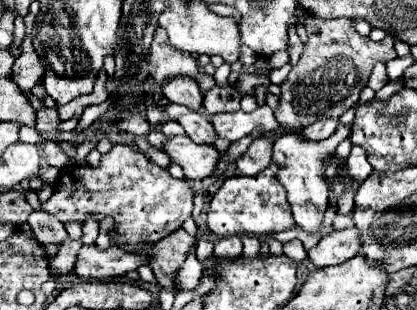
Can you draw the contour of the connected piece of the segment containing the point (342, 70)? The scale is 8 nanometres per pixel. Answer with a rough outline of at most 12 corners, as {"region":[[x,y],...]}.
{"region":[[307,16],[309,42],[281,84],[285,130],[339,118],[359,100],[391,36]]}

